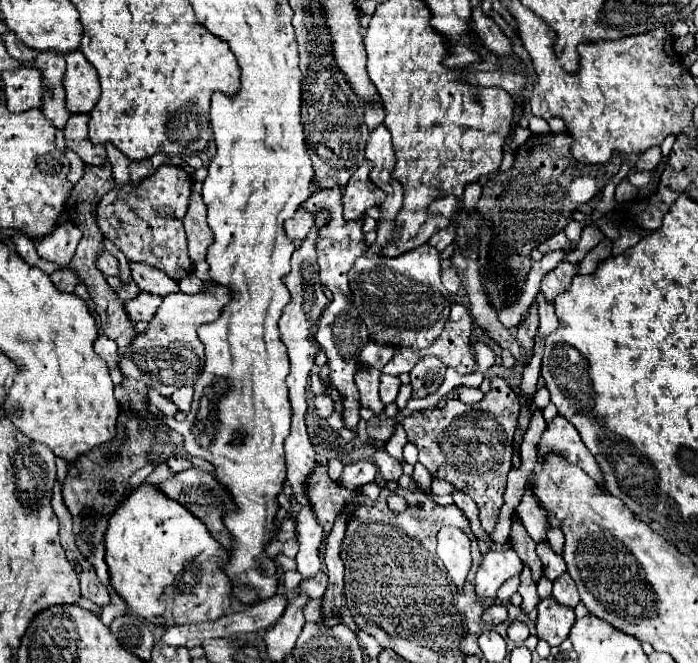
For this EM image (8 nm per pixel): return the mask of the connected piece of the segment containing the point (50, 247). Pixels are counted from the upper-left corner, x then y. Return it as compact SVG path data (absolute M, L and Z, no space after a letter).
M67 222L67 224L59 224L49 236L37 242L35 248L43 260L55 262L59 266L67 266L75 254L79 240L81 240L81 230L73 226L73 222Z

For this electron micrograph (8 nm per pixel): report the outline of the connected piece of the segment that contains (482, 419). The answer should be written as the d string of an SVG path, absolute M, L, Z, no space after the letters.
M493 376L491 392L473 406L461 400L447 400L435 410L421 410L403 420L409 442L419 450L419 462L435 478L443 478L455 488L461 488L479 508L481 528L491 534L495 530L499 508L503 506L503 492L513 458L513 434L519 418L519 398L507 380Z

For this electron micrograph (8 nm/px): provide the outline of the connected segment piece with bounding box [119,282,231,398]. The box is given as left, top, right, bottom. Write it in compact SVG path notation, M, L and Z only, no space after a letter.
M215 282L205 284L205 288L197 294L167 294L161 302L161 308L157 308L157 314L149 320L147 328L143 332L137 332L127 352L119 356L121 374L145 382L165 398L169 398L183 386L195 386L205 360L203 346L197 338L197 328L201 324L217 320L221 308L229 300L231 292Z

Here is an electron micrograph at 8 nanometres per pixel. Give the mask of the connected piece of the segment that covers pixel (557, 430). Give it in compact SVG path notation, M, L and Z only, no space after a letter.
M555 416L551 422L547 422L547 428L537 444L537 458L543 460L547 454L557 452L563 458L567 458L571 464L581 466L601 490L605 490L605 480L601 474L601 468L593 454L585 448L583 440L579 438L579 432L561 416Z

